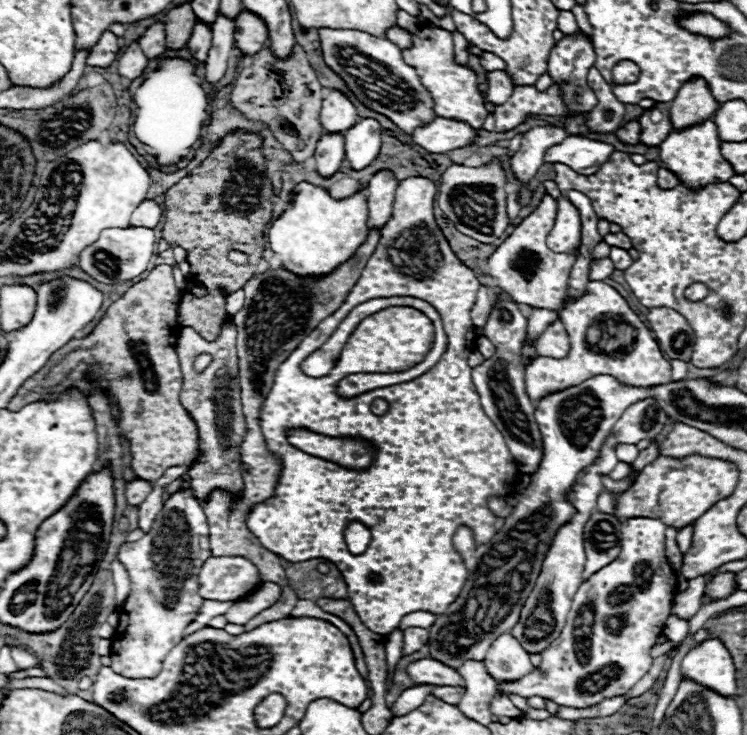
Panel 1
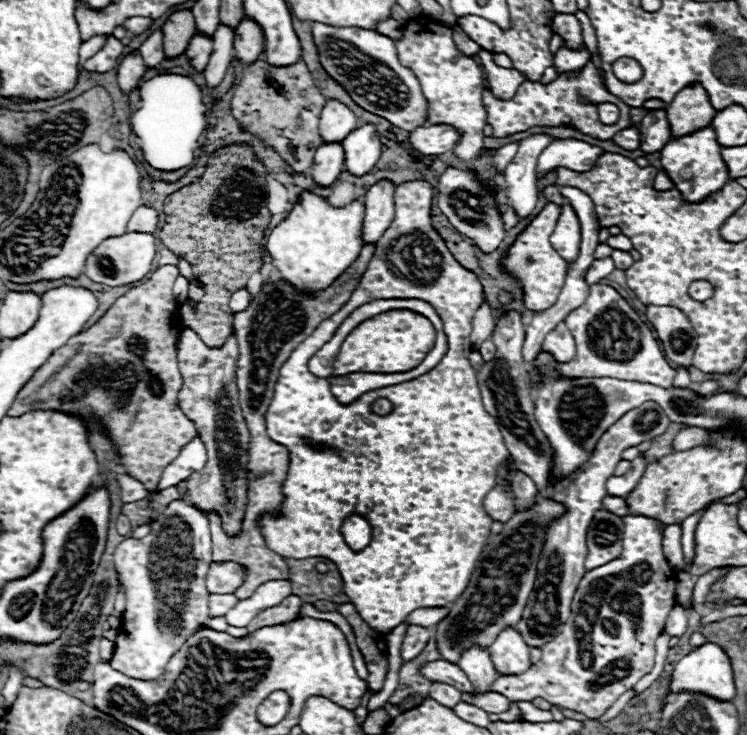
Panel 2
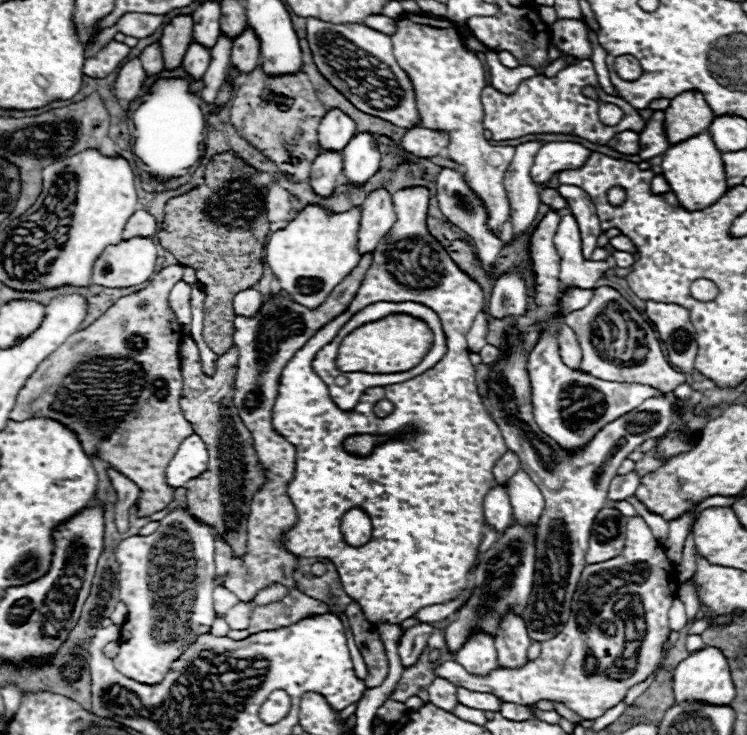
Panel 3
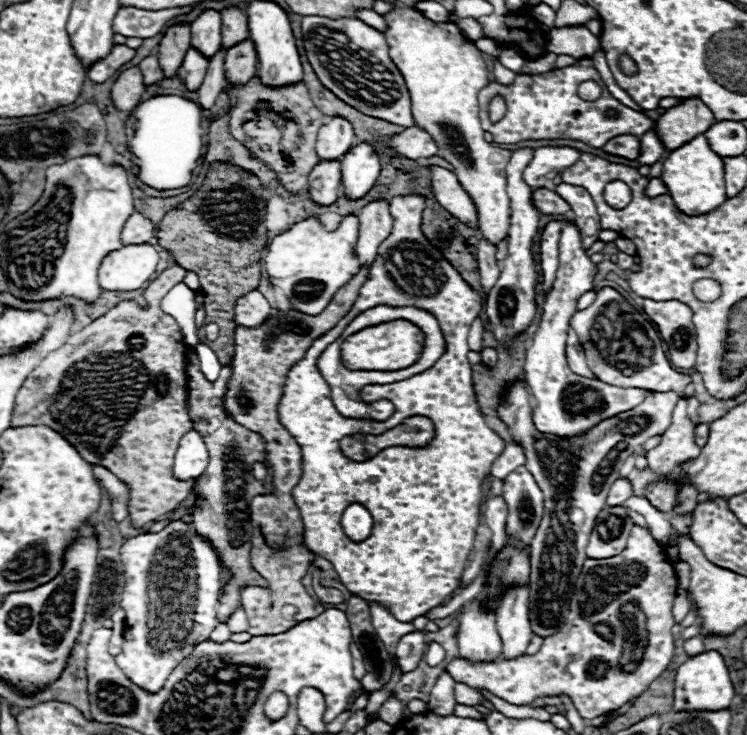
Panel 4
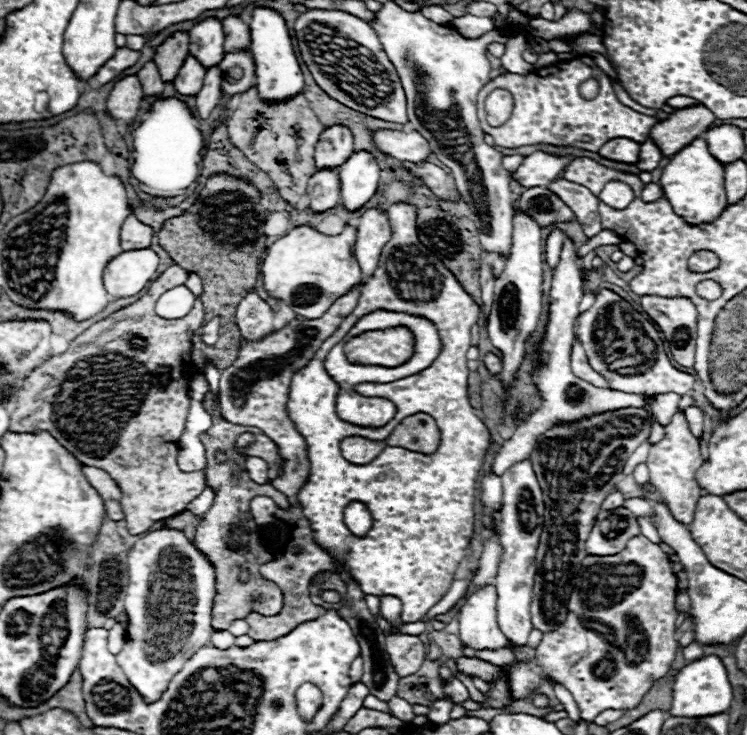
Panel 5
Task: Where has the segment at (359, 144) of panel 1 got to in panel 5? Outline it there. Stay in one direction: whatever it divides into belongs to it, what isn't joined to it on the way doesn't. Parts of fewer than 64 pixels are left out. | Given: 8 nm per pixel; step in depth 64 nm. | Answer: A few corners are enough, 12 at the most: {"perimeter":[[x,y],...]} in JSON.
{"perimeter":[[370,152],[338,168],[342,204],[364,206],[376,194],[380,168]]}

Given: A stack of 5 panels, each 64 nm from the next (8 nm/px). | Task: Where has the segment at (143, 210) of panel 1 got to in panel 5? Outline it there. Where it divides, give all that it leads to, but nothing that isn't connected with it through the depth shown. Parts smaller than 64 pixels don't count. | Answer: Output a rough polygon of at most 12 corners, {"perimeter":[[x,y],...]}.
{"perimeter":[[134,214],[120,230],[122,250],[148,248],[154,230]]}

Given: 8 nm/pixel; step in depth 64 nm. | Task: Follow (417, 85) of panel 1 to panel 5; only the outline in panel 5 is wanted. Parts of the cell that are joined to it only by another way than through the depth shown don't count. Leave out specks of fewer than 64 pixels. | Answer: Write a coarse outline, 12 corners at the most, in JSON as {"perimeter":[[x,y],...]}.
{"perimeter":[[340,10],[294,28],[328,96],[408,124],[404,88],[376,30]]}

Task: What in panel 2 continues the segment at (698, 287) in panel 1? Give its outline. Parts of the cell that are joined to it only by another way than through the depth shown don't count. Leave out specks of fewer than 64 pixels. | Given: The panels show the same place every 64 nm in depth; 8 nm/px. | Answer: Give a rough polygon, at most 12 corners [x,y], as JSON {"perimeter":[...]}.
{"perimeter":[[706,280],[690,284],[690,298],[702,302],[714,294]]}

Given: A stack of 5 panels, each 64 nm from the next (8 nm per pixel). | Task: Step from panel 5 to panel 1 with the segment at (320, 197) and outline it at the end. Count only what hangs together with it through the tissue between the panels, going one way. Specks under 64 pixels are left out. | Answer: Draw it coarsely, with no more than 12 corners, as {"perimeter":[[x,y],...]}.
{"perimeter":[[322,134],[314,160],[322,176],[344,162],[344,134]]}

